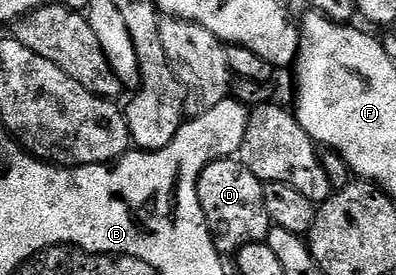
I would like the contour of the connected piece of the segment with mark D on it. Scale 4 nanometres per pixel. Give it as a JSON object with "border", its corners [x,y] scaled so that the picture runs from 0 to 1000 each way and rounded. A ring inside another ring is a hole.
{"border":[[[601,575],[540,582],[500,651],[505,749],[520,782],[530,847],[553,920],[596,924],[629,887],[659,887],[687,825],[667,749],[667,669]]]}

